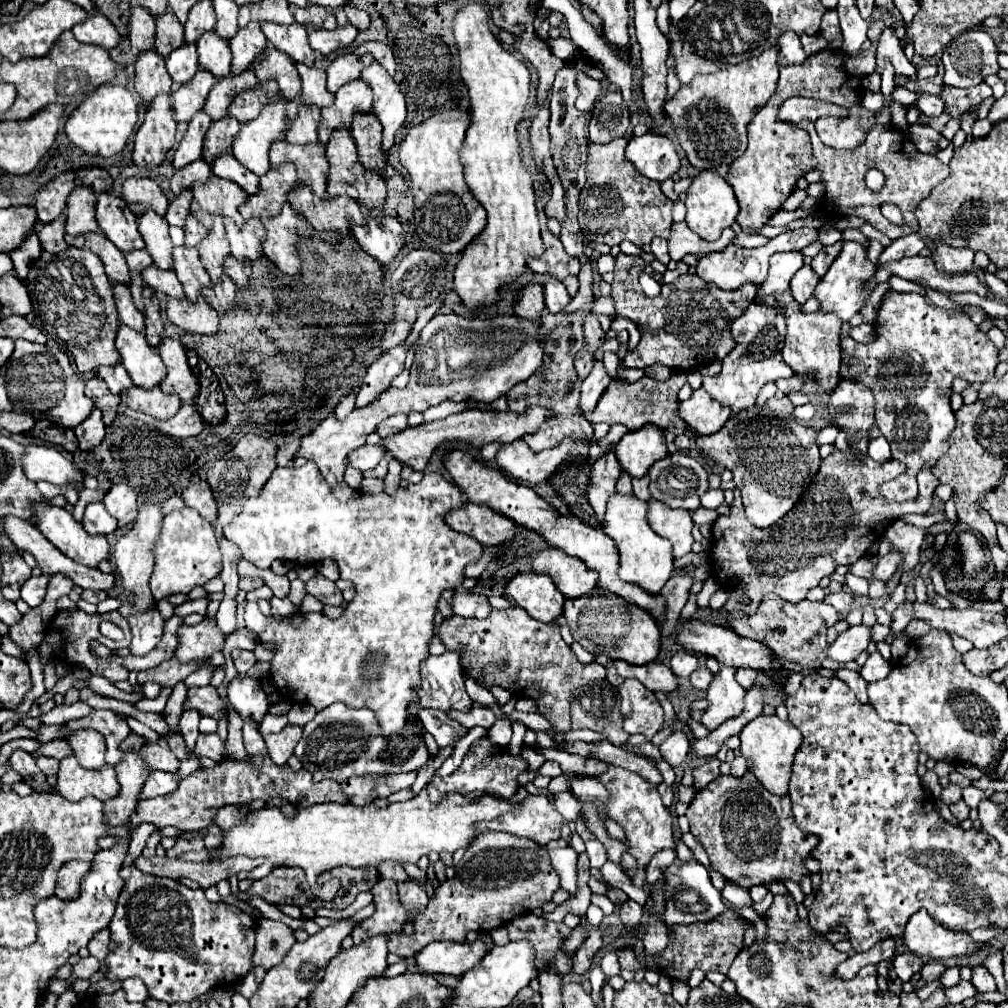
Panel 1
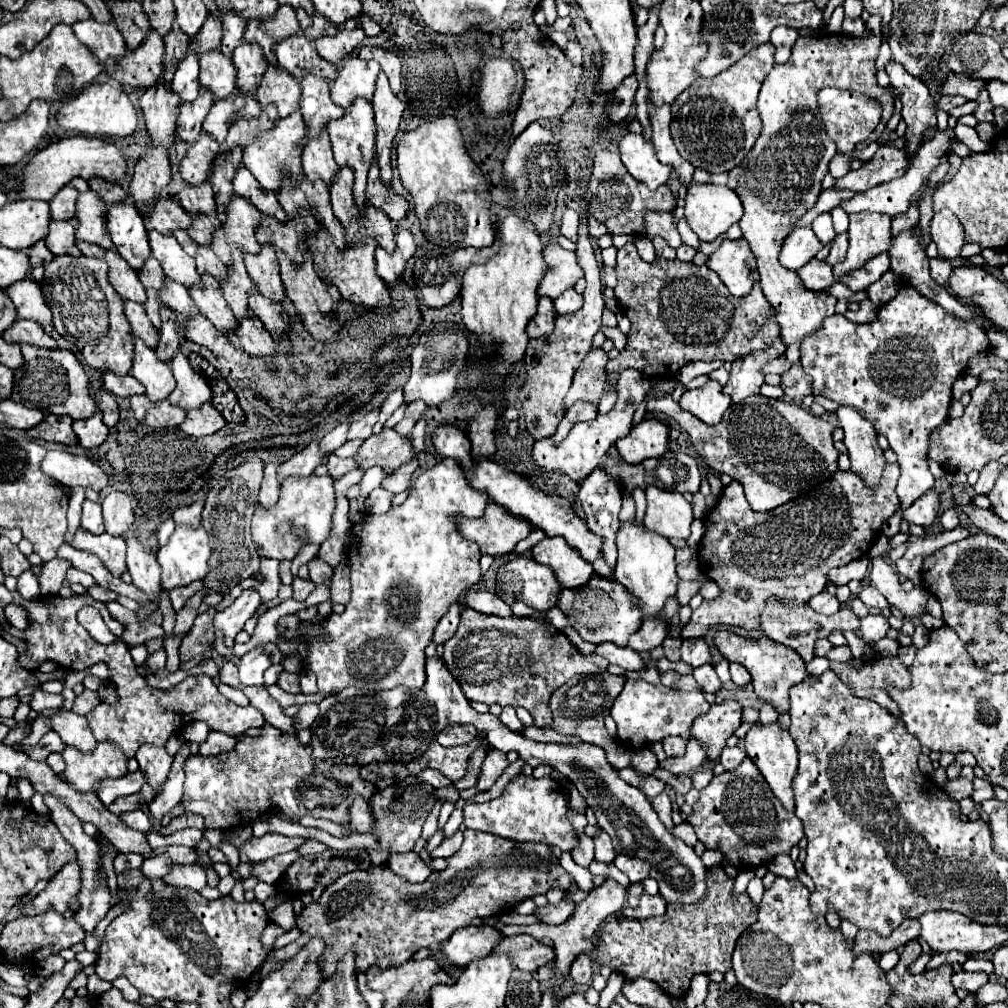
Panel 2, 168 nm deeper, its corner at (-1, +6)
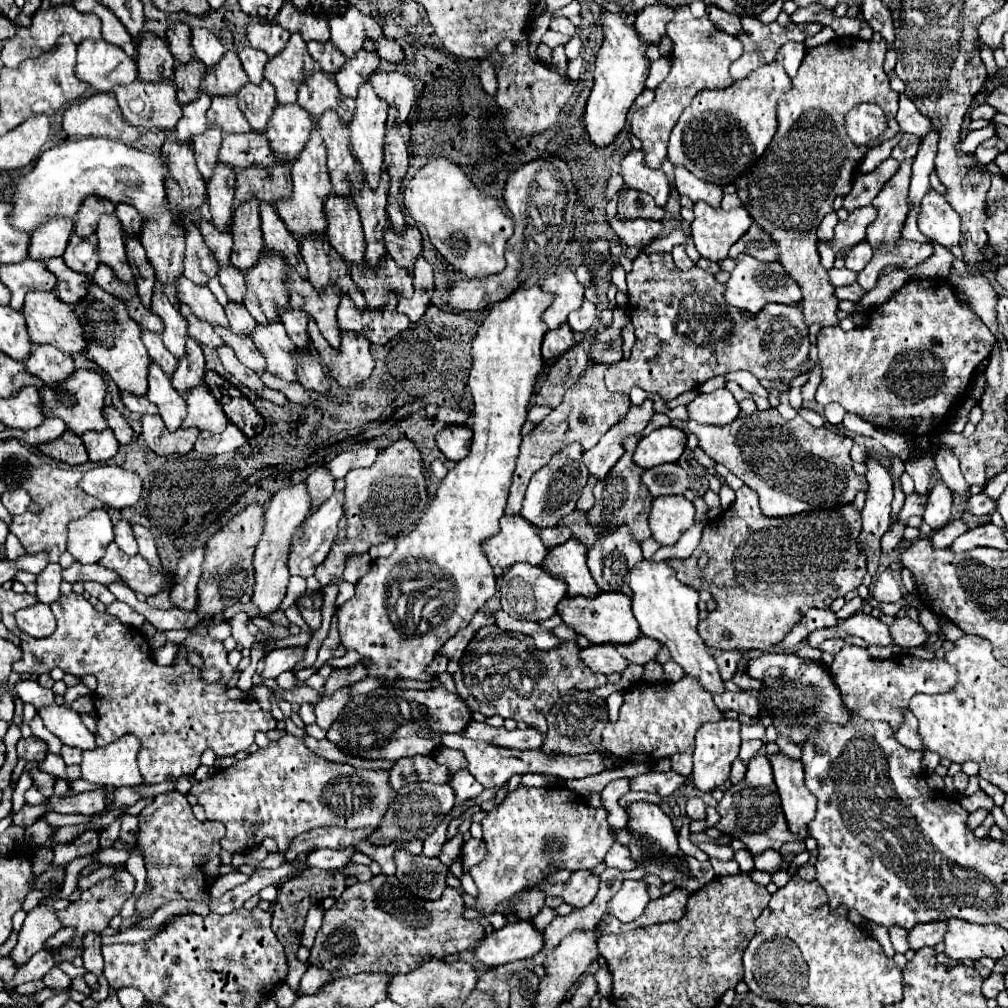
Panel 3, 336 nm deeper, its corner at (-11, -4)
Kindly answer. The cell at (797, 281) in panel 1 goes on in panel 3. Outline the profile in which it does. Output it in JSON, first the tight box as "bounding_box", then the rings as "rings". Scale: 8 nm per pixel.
{"bounding_box":[829,269,857,287],"rings":[[[829,269],[829,277],[831,277],[831,283],[835,287],[841,287],[841,285],[853,285],[857,281],[857,273],[849,271],[849,269]]]}

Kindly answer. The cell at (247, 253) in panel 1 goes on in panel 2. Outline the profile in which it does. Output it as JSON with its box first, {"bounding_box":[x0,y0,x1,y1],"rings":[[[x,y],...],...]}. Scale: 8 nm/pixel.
{"bounding_box":[243,245,285,303],"rings":[[[261,245],[259,253],[255,255],[243,253],[243,259],[245,259],[247,273],[255,281],[257,289],[265,297],[281,303],[285,299],[285,289],[279,279],[279,265],[275,257],[275,249],[269,249],[269,245]]]}

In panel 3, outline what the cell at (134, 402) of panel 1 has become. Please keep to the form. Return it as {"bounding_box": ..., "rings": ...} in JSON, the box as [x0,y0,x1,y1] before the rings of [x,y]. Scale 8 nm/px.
{"bounding_box":[141,415,199,455],"rings":[[[143,415],[141,423],[143,423],[143,439],[147,447],[157,455],[171,455],[171,453],[187,455],[193,449],[199,435],[199,429],[195,427],[169,433],[159,415]]]}

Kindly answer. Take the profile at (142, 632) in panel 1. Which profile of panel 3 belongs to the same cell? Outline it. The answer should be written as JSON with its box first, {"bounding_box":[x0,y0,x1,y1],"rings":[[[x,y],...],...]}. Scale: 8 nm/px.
{"bounding_box":[131,525,161,571],"rings":[[[131,525],[131,527],[133,527],[133,533],[135,533],[135,539],[139,543],[139,555],[143,555],[149,561],[153,571],[159,571],[161,563],[159,563],[159,555],[157,555],[157,549],[155,549],[153,535],[143,525]]]}

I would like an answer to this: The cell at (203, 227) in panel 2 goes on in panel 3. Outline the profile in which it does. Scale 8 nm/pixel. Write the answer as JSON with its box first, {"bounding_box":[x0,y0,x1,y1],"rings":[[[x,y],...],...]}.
{"bounding_box":[219,265,245,303],"rings":[[[233,265],[219,267],[219,281],[227,293],[227,299],[233,303],[241,303],[241,299],[245,297],[245,275]]]}

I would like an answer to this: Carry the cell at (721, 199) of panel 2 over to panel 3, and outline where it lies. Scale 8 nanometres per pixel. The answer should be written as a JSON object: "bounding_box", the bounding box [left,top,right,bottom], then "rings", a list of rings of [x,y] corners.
{"bounding_box":[691,201,753,261],"rings":[[[699,201],[693,207],[695,221],[691,223],[691,235],[701,257],[709,261],[723,261],[729,247],[751,227],[753,219],[745,209],[713,209]]]}

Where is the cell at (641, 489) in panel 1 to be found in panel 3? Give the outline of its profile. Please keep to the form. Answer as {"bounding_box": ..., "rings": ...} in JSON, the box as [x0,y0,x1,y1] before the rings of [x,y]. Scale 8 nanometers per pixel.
{"bounding_box":[587,435,653,543],"rings":[[[633,435],[633,437],[627,437],[623,441],[623,457],[613,465],[613,469],[609,471],[609,475],[605,479],[601,479],[595,489],[593,489],[593,495],[595,495],[595,505],[591,507],[591,511],[587,513],[587,523],[597,529],[599,525],[605,525],[605,527],[619,527],[619,525],[627,525],[631,535],[633,535],[633,541],[641,543],[645,539],[651,537],[651,531],[649,531],[649,523],[647,523],[647,517],[649,517],[649,511],[651,511],[651,501],[653,497],[649,495],[649,489],[643,485],[641,481],[641,467],[637,467],[633,463],[633,451],[637,447],[637,441],[639,437]]]}

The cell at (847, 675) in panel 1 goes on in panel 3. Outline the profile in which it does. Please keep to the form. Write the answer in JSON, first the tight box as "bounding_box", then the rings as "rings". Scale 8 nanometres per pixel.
{"bounding_box":[895,711,925,751],"rings":[[[903,711],[903,715],[905,715],[905,723],[901,725],[901,729],[897,731],[897,735],[895,735],[895,739],[903,745],[903,747],[907,747],[907,749],[911,749],[911,751],[923,751],[925,749],[925,745],[921,743],[921,737],[919,737],[919,731],[917,731],[917,719],[915,719],[915,715],[911,713],[911,711]]]}

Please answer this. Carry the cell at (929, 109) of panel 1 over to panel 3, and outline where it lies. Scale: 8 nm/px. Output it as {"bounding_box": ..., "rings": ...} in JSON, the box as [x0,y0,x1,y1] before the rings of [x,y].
{"bounding_box":[971,103,999,121],"rings":[[[983,103],[983,105],[979,105],[979,107],[971,113],[971,119],[987,119],[987,121],[991,121],[997,113],[999,113],[999,111],[997,111],[995,107],[989,107],[987,103]]]}

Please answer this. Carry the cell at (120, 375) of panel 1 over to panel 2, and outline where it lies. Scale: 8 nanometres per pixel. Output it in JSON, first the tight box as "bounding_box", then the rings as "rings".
{"bounding_box":[103,371,145,397],"rings":[[[103,371],[103,383],[105,383],[105,389],[109,393],[119,395],[119,397],[129,397],[129,395],[135,395],[135,393],[145,393],[143,385],[133,375],[117,377],[117,373]]]}

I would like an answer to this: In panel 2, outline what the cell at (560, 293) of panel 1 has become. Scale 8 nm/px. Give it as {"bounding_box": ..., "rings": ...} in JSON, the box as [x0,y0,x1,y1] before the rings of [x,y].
{"bounding_box":[555,289,583,315],"rings":[[[567,289],[563,295],[559,295],[555,301],[555,311],[559,315],[565,315],[565,313],[575,313],[581,305],[583,305],[583,297],[575,291],[575,289]]]}

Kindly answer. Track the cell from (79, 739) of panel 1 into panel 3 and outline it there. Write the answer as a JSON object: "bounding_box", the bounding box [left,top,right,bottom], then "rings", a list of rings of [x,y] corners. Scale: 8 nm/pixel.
{"bounding_box":[37,703,97,749],"rings":[[[53,703],[49,707],[41,707],[37,715],[43,719],[43,725],[63,741],[63,745],[79,747],[79,749],[97,747],[95,737],[87,731],[79,713],[75,713],[73,709]]]}

